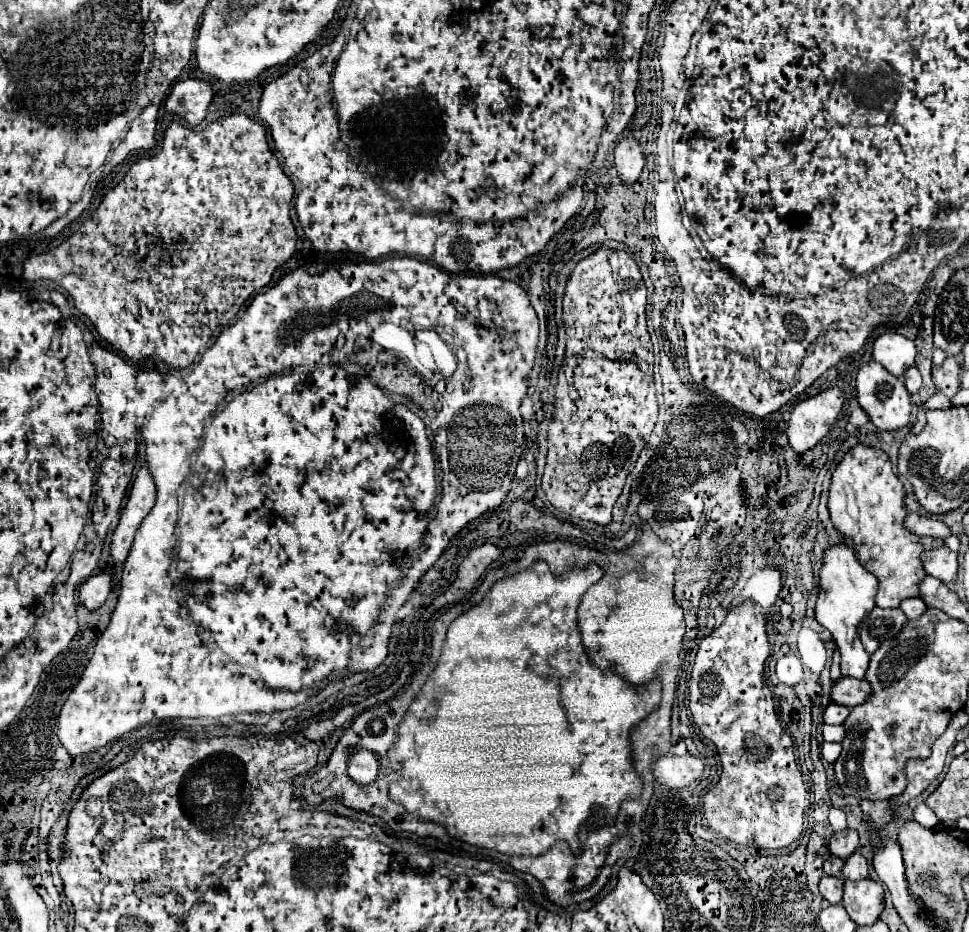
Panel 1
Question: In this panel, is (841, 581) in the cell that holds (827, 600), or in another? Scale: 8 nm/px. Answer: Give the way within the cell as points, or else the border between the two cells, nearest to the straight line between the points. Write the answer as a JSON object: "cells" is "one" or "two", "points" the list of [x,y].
{"cells":"one","points":[[837,592]]}

